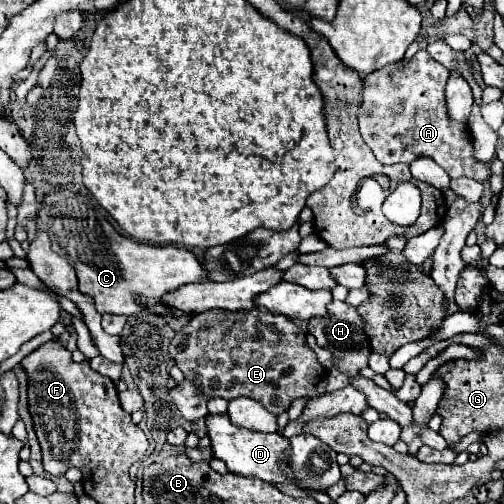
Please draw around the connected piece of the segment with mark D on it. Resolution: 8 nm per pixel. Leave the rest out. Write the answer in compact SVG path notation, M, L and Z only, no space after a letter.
M209 415L207 417L207 435L211 437L211 449L213 457L227 463L227 469L241 477L251 479L263 479L271 483L285 483L295 485L293 479L285 479L285 473L281 471L281 453L289 451L289 439L285 439L279 433L257 433L235 427L227 415Z

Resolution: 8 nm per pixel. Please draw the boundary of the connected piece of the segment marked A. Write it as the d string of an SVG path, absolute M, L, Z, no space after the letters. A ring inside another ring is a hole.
M417 51L417 55L409 63L399 61L379 71L373 71L363 79L365 91L363 91L363 105L359 107L359 131L369 149L375 153L377 161L383 165L411 163L413 159L427 155L437 165L441 165L451 177L473 177L477 181L485 181L487 165L477 163L473 159L473 137L469 125L451 121L447 115L445 95L443 95L447 79L449 79L449 69L437 63L433 57L429 57L427 51Z

